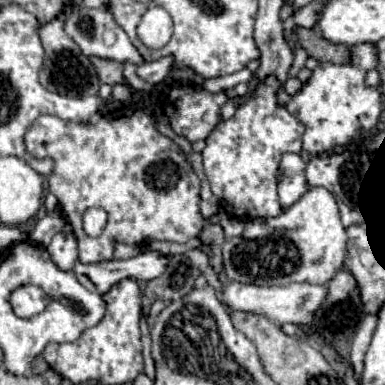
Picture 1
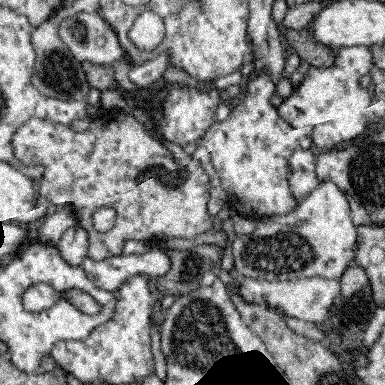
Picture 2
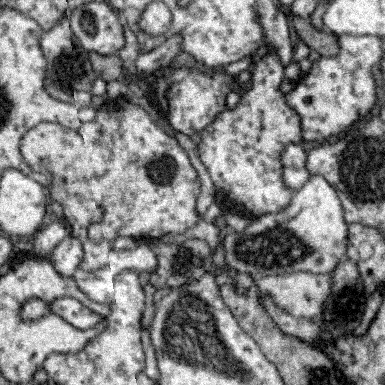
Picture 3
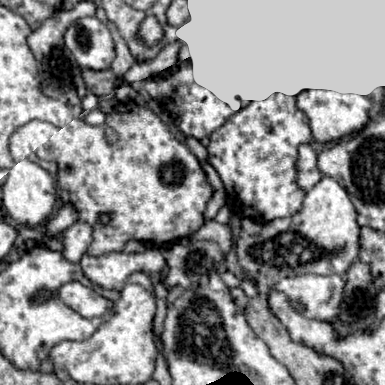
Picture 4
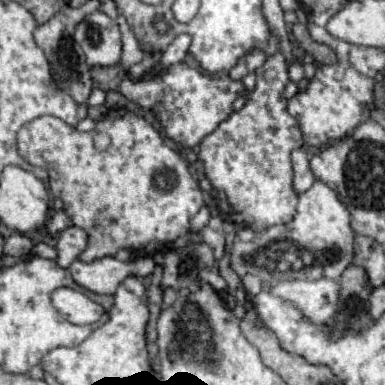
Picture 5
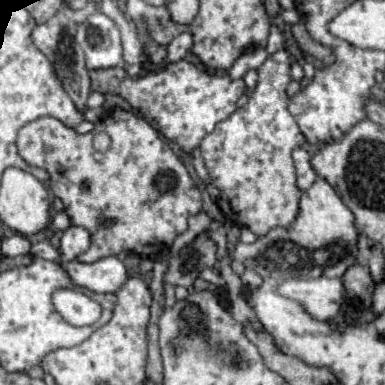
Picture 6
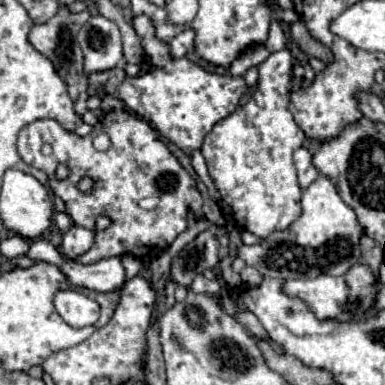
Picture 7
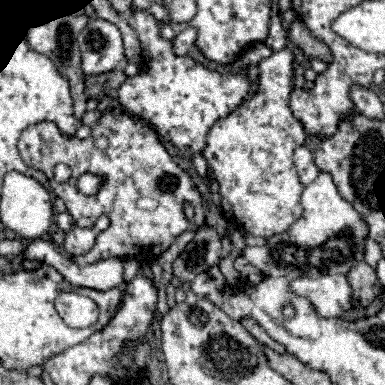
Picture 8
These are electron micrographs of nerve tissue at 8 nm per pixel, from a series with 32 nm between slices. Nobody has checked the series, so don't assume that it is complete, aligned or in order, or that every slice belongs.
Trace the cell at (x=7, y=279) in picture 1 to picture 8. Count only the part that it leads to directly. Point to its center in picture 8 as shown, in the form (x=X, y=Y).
(x=24, y=330)

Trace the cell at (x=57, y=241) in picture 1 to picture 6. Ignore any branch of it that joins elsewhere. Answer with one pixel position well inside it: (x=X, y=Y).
(x=75, y=240)

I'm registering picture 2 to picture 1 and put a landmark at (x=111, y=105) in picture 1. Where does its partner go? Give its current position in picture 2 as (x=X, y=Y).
(x=102, y=109)

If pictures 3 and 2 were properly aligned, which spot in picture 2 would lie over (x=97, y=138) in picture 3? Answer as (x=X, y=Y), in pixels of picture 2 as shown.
(x=90, y=150)

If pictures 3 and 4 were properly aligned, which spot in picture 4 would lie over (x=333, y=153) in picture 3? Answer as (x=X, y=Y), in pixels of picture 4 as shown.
(x=344, y=155)

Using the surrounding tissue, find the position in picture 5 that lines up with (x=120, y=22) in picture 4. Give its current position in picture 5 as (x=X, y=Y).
(x=129, y=16)

